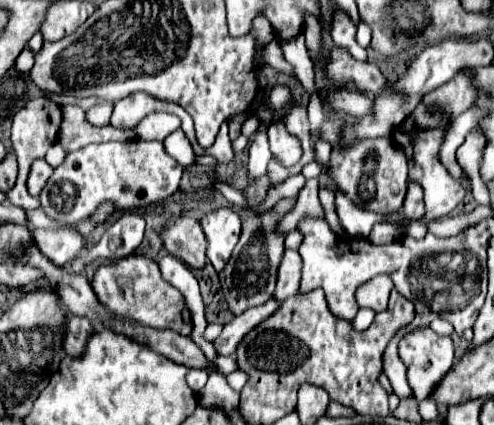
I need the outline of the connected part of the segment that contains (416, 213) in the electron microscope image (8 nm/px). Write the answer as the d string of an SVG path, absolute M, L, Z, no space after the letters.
M408 180L408 192L404 198L404 206L402 206L404 214L410 220L418 220L424 216L424 200L422 200L422 186L418 186L418 182Z

